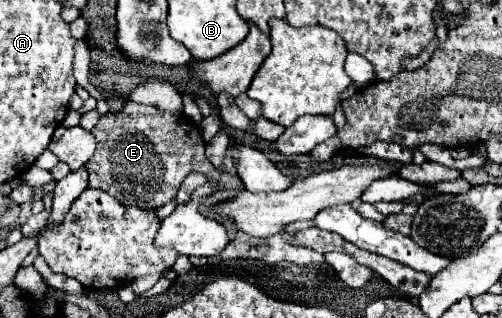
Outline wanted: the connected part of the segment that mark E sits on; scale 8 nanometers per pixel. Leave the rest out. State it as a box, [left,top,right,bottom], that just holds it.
[86,99,220,209]

